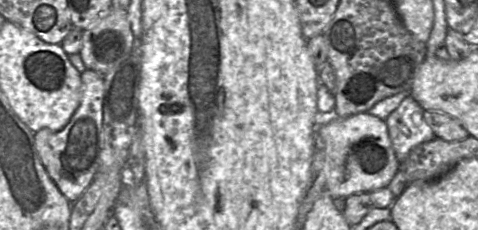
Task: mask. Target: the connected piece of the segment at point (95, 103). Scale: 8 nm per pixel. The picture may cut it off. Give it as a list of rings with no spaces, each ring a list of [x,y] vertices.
[[[85,70],[81,73],[81,101],[68,124],[59,131],[41,129],[34,133],[35,148],[46,172],[71,203],[76,202],[93,182],[99,170],[103,121],[103,75]]]

